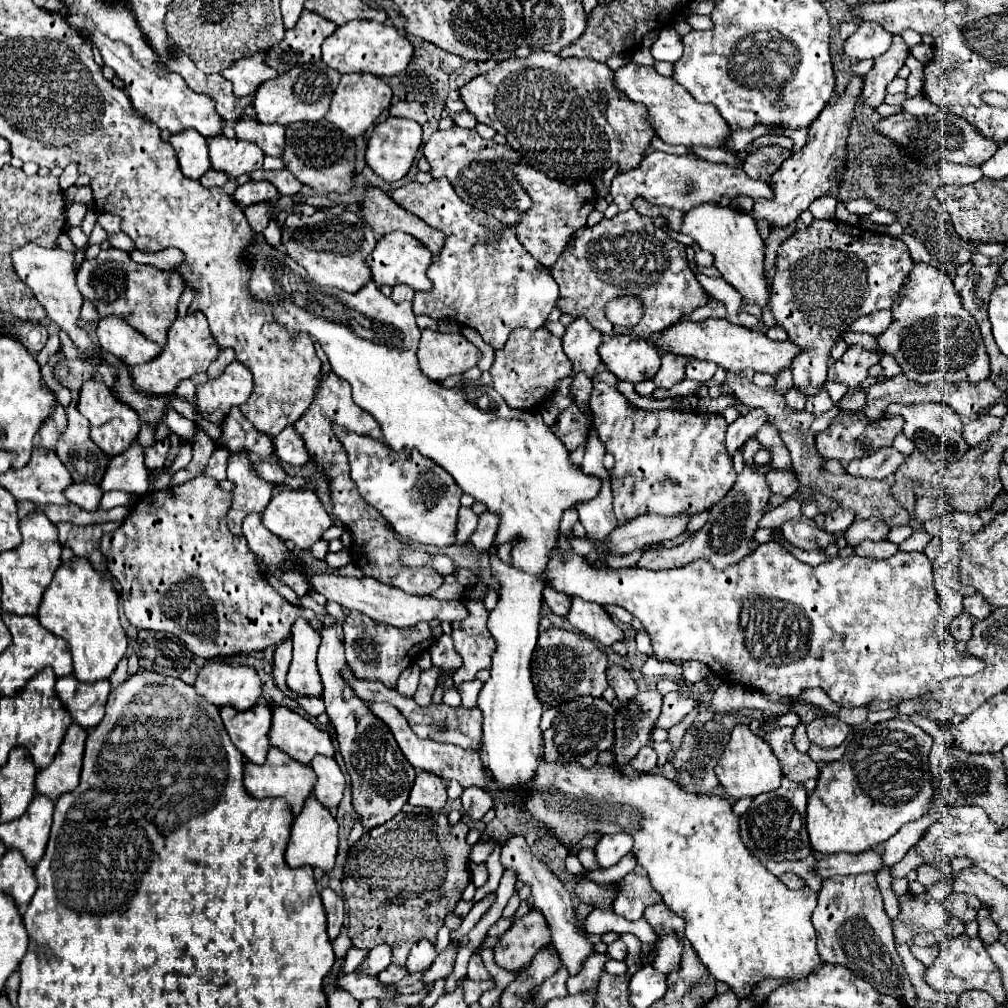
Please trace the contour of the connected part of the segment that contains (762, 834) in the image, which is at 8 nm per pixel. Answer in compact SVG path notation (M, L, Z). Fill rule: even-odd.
M782 776L782 784L774 792L760 794L752 800L750 808L740 818L740 836L744 844L758 856L762 862L766 860L802 860L812 852L808 844L806 832L806 788L802 782L790 782Z

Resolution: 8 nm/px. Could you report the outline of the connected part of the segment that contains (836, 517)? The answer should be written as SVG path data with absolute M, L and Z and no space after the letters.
M838 508L838 510L834 510L834 512L828 512L826 514L826 522L824 522L824 528L826 528L826 532L846 532L846 528L850 526L854 522L854 514L850 512L850 510L842 510L842 508Z

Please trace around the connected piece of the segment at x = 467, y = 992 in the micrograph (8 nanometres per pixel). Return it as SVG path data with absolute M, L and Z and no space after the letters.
M464 978L462 980L462 990L464 990L464 1000L468 1006L476 1004L480 1000L480 996L486 992L486 990L492 990L496 986L494 980L486 980L486 982L474 982L470 978Z

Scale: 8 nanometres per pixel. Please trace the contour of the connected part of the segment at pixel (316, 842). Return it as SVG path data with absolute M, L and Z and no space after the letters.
M310 796L302 808L302 814L294 818L290 842L286 848L286 864L290 868L312 866L328 872L334 868L336 850L338 850L338 822L334 820L328 808L324 808L314 796Z

